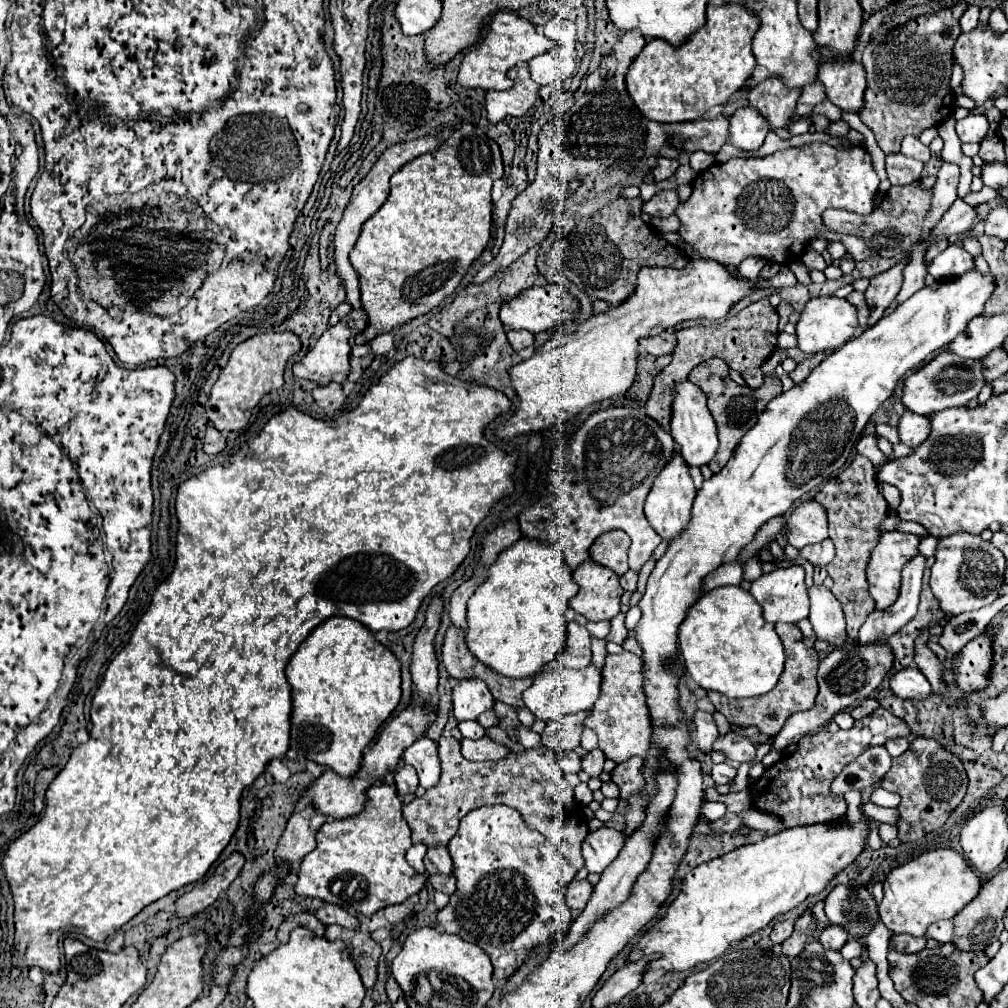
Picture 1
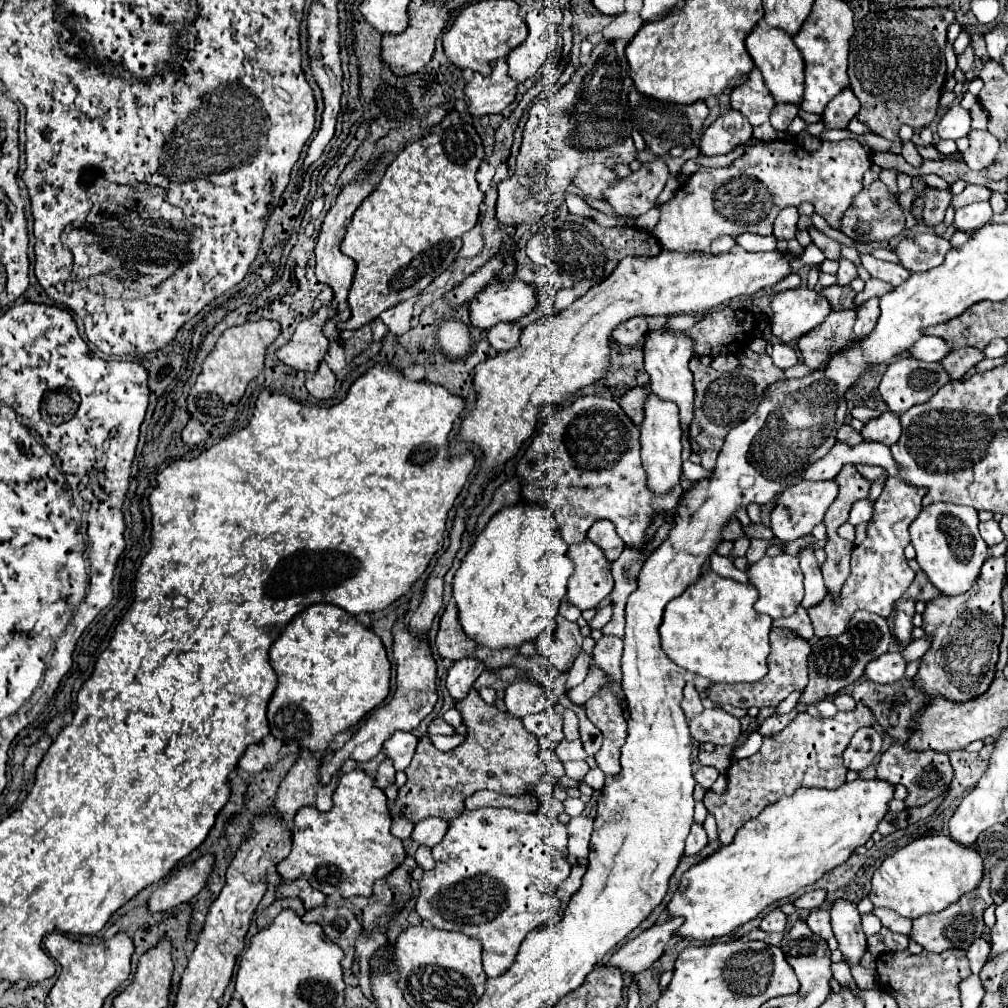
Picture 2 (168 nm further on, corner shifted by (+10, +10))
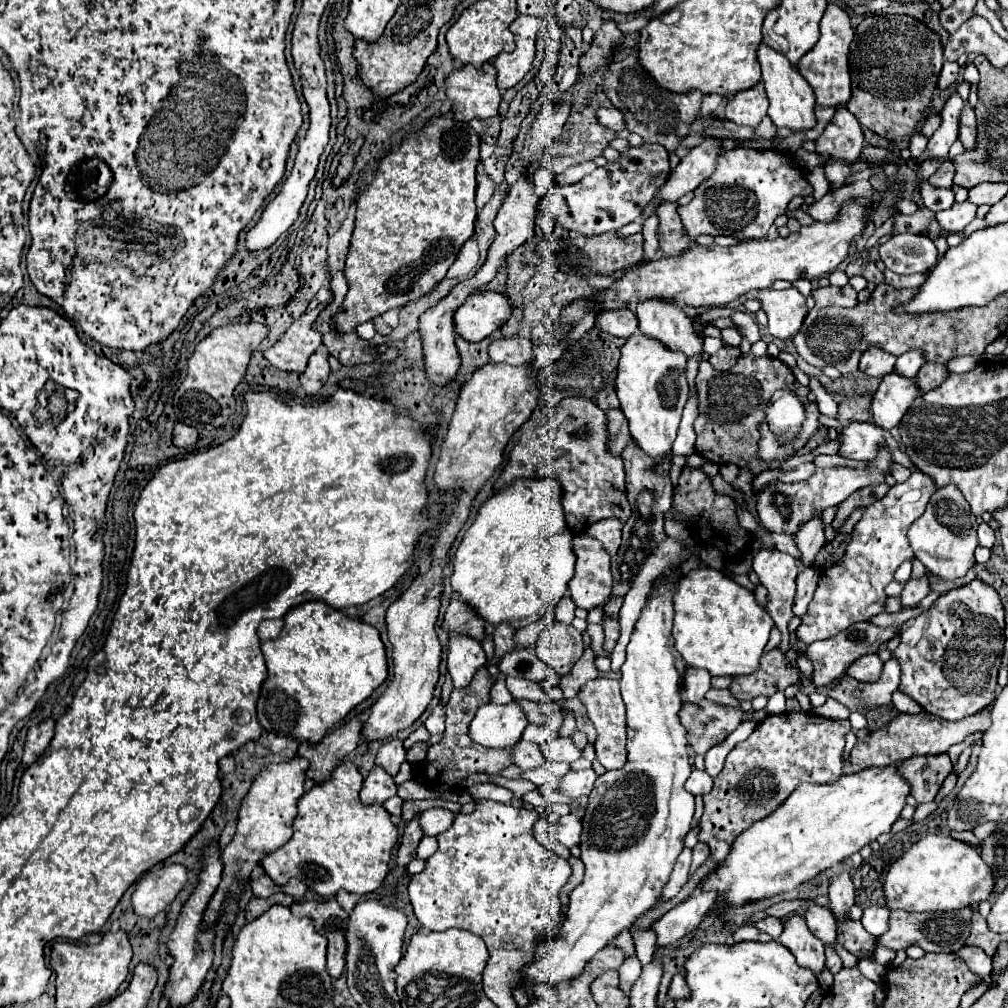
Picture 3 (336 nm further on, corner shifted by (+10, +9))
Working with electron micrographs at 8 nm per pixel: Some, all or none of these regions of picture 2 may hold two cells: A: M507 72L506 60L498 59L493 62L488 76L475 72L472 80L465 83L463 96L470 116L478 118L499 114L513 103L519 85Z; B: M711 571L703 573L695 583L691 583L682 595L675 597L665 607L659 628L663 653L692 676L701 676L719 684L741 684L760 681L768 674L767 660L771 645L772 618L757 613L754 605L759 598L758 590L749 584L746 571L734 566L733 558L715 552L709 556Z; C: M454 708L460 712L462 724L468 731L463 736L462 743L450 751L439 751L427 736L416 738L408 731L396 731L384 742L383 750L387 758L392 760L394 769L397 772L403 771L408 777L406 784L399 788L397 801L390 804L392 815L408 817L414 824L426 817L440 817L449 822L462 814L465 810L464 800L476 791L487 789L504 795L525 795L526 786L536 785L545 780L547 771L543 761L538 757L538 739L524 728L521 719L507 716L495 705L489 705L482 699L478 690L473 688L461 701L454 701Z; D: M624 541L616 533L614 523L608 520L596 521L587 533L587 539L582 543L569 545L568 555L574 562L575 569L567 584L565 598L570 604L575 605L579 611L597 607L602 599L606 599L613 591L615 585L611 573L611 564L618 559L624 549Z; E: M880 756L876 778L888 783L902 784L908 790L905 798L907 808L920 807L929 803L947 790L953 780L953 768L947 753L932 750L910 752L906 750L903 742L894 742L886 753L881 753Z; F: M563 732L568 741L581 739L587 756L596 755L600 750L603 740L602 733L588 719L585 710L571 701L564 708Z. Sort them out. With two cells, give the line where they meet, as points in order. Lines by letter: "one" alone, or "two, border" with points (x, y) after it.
A: one
B: two, border (711, 570), (730, 578), (748, 584)
C: two, border (419, 738), (409, 764), (404, 771)
D: two, border (587, 539), (591, 540), (611, 563)
E: one
F: two, border (566, 706), (570, 707), (577, 716), (581, 738)

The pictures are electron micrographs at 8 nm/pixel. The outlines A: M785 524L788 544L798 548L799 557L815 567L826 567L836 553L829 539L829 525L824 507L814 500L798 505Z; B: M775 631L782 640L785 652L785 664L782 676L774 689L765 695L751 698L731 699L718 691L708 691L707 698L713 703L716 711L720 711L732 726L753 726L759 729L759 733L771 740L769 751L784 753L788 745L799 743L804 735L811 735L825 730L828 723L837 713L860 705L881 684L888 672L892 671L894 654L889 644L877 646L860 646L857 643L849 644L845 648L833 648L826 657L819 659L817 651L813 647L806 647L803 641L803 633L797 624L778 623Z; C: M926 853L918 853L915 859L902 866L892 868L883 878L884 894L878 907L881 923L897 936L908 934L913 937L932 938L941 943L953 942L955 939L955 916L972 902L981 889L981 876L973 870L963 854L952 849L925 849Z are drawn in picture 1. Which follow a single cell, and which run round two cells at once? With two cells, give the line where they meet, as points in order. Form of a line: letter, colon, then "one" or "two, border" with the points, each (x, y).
A: two, border (828, 539), (826, 538), (799, 549)
B: two, border (821, 660), (816, 672), (818, 692), (814, 704), (808, 710), (792, 714), (770, 739)
C: two, border (954, 918), (940, 919), (934, 922), (925, 931), (924, 936)

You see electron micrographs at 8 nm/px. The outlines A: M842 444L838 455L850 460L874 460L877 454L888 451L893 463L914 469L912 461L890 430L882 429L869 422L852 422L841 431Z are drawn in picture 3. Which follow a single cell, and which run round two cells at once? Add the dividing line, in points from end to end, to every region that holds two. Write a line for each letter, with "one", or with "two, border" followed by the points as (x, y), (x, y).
A: one

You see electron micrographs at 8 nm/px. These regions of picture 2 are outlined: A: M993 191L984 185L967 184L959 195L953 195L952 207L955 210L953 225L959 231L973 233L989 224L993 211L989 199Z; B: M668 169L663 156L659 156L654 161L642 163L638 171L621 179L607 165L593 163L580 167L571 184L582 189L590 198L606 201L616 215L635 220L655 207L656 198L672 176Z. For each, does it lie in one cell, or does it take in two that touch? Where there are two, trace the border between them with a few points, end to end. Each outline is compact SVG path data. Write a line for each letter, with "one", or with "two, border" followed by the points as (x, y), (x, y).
A: two, border (988, 201), (971, 202), (954, 209)
B: two, border (619, 179), (608, 185), (601, 192), (603, 198)

